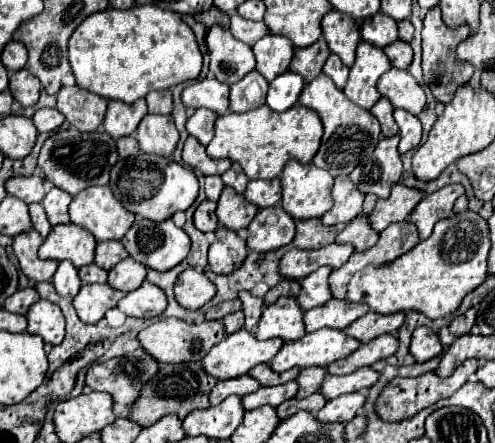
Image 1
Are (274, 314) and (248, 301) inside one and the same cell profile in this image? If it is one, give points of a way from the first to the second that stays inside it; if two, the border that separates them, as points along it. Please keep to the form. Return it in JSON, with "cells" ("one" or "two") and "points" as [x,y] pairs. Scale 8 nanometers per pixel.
{"cells":"two","points":[[254,334],[257,325],[261,320],[263,309],[266,306]]}

